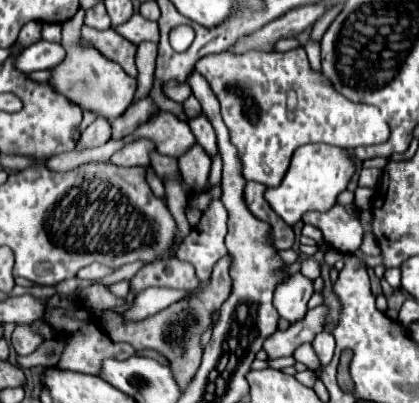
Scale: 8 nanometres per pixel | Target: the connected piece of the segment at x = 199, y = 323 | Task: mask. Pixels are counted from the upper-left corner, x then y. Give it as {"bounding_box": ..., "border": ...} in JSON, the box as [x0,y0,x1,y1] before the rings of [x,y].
{"bounding_box":[104,255,232,387],"border":[[[230,255],[222,257],[216,263],[216,267],[212,271],[212,281],[210,281],[208,289],[204,293],[200,293],[198,297],[192,297],[188,301],[172,303],[170,307],[166,307],[164,311],[160,311],[158,315],[148,317],[148,319],[144,319],[140,323],[122,323],[122,319],[120,319],[118,313],[104,311],[104,317],[108,319],[108,337],[112,341],[130,343],[136,351],[138,349],[156,349],[156,351],[160,351],[170,361],[170,369],[172,369],[174,377],[178,379],[178,383],[182,387],[186,387],[192,381],[192,377],[194,377],[194,371],[198,371],[198,367],[200,367],[200,357],[202,357],[200,335],[210,325],[212,313],[228,299],[228,295],[232,291],[230,263],[232,263]]]}

